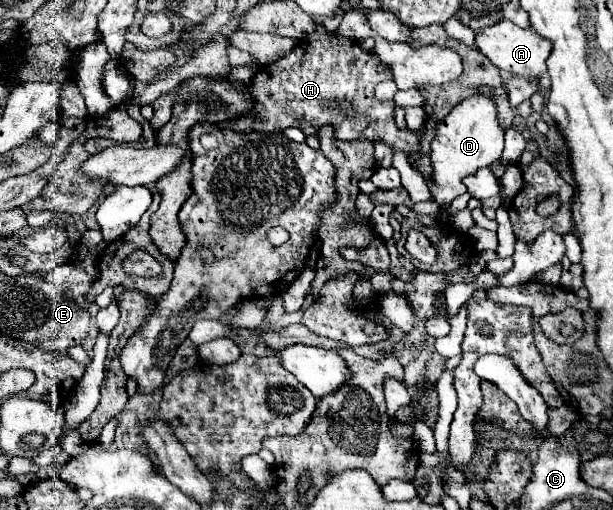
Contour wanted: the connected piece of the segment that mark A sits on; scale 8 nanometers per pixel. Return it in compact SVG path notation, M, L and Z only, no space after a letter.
M502 20L494 26L482 28L480 34L476 36L476 44L480 48L480 52L500 70L504 70L510 76L524 76L524 78L540 78L542 74L546 74L546 58L552 52L552 42L548 42L546 38L534 34L534 30L524 30L520 26L516 26L510 20Z

